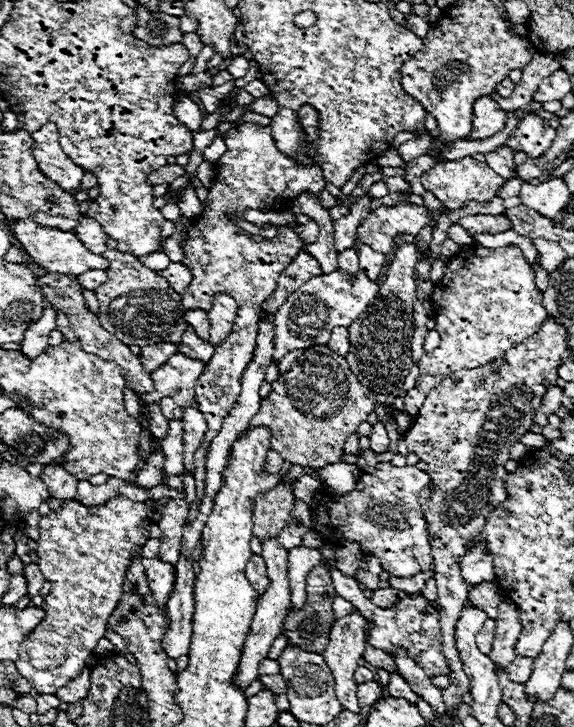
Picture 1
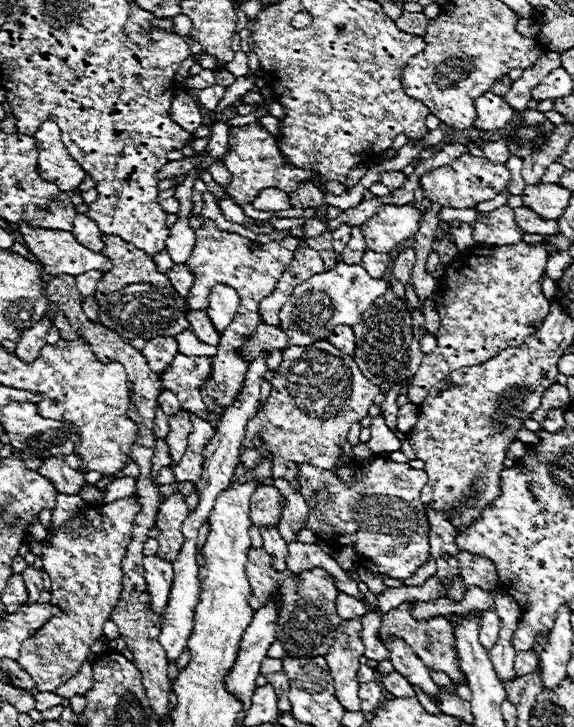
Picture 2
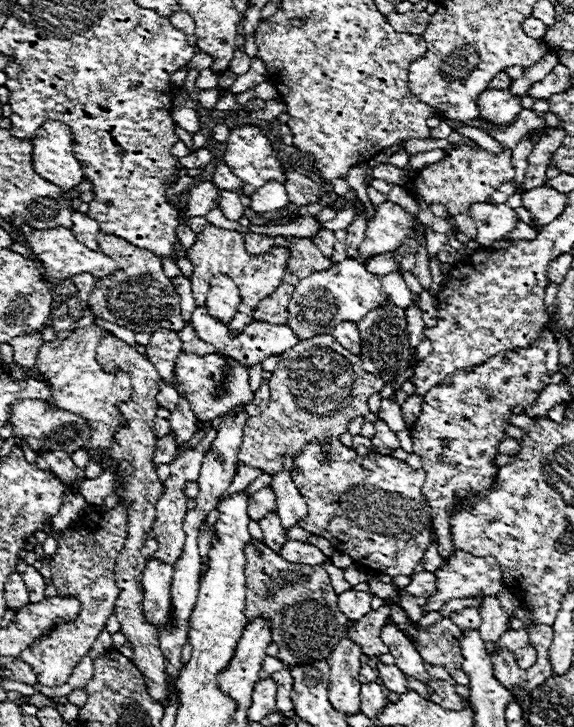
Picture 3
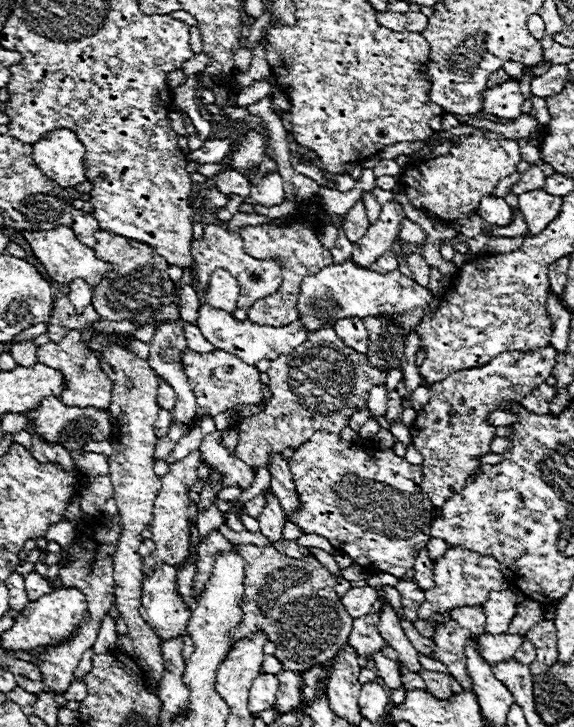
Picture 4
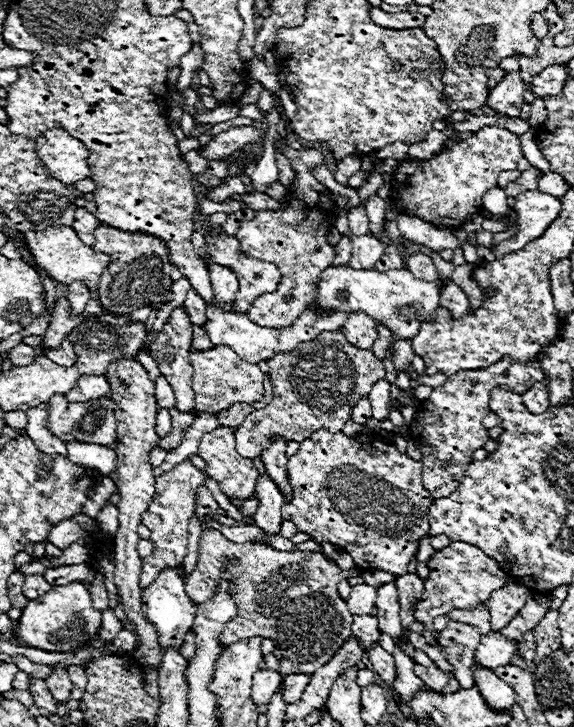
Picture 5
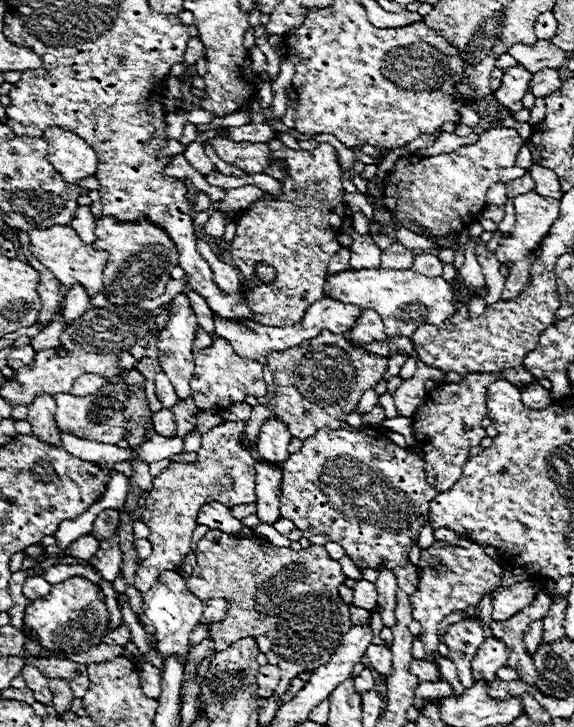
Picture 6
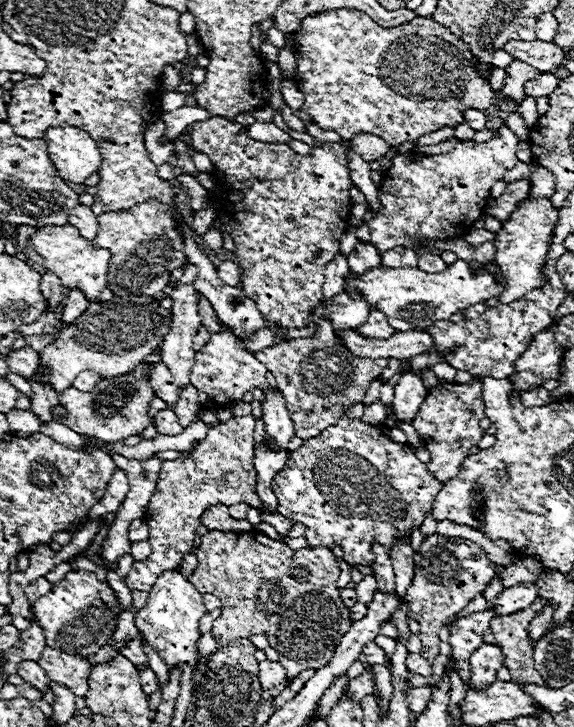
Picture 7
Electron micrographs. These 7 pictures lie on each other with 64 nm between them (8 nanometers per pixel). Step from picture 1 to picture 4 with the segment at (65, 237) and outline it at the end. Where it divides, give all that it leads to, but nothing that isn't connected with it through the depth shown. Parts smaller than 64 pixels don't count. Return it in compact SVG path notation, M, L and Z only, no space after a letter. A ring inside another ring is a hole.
M58 226L54 230L40 230L40 232L22 232L24 238L28 240L34 256L38 258L38 262L44 266L44 270L48 272L48 276L56 282L68 284L74 278L84 278L90 282L90 286L96 286L106 272L112 270L112 264L106 260L96 258L96 252L88 246L84 246L72 232L72 228L66 226Z

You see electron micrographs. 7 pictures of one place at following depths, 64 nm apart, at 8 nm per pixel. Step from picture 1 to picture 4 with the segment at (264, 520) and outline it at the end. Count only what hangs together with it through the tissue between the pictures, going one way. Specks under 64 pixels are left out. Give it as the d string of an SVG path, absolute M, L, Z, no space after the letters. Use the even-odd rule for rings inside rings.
M262 492L260 496L256 496L256 498L252 498L252 500L248 500L248 502L244 504L244 514L252 516L252 518L258 518L258 516L262 514L264 506L266 506L266 494Z

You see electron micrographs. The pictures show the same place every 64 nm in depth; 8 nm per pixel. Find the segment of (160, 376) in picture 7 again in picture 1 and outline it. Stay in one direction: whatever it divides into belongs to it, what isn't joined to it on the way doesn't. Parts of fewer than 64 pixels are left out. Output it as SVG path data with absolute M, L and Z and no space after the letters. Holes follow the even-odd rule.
M164 398L164 400L160 400L158 404L160 404L162 414L164 414L168 420L180 420L180 418L182 418L182 410L180 410L180 406L178 406L172 398Z

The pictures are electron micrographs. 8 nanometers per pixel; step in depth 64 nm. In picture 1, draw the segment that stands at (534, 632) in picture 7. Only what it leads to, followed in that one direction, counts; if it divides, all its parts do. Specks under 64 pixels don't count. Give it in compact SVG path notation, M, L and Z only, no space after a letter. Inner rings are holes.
M516 658L512 664L508 664L506 668L506 674L508 674L508 680L516 682L516 684L524 684L528 678L530 678L530 672L532 672L532 664L534 660L528 660L528 658Z

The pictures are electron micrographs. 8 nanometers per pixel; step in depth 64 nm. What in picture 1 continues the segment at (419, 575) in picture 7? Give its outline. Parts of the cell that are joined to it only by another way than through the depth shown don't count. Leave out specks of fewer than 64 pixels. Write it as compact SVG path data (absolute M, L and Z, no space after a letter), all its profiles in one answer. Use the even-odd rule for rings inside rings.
M480 544L472 550L468 550L468 556L460 560L462 564L462 576L464 582L474 586L480 582L494 582L494 570L492 570L492 556L486 550L486 544Z

